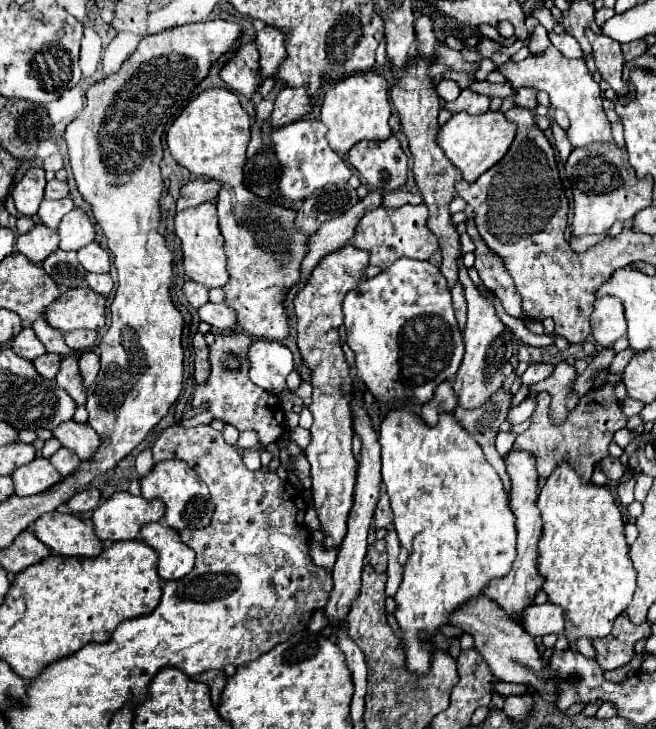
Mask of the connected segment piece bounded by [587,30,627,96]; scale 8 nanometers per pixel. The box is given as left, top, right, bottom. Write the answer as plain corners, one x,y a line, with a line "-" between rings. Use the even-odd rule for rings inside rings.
587,30
587,36
591,40
591,48
593,48
593,56
595,56
595,64
597,70
601,72
603,80
617,92
617,96
625,96
627,94
627,86
621,78
623,72
623,52
621,52
621,44
611,40
609,36
603,34
593,34

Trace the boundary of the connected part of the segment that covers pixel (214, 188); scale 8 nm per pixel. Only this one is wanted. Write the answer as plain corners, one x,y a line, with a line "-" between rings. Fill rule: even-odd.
193,180
187,186
183,186
181,196
177,200
177,212
203,204
203,202
213,202
215,196
221,190
221,182
215,180

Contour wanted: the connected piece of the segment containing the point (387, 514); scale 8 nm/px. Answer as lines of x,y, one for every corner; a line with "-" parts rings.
383,492
379,496
379,504
377,504
377,510
375,510
375,518
373,518
373,528
379,530
379,528
389,528
393,522
393,512
391,512
391,506
389,506
389,498
387,494

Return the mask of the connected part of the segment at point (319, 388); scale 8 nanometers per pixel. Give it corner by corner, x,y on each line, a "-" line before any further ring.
351,244
327,254
313,270
305,286
297,292
293,306
297,314
297,346
305,366
311,370
313,396
309,412
313,414
311,442
305,448
305,458
311,464
313,502
321,528
325,532
325,548
337,548
347,532
347,516
353,506
353,488
357,478
357,460
351,452
353,414
351,402
355,398
355,384
349,374
349,364
341,350
339,326
343,324
343,298
349,290
359,286
365,268
369,266
369,252

